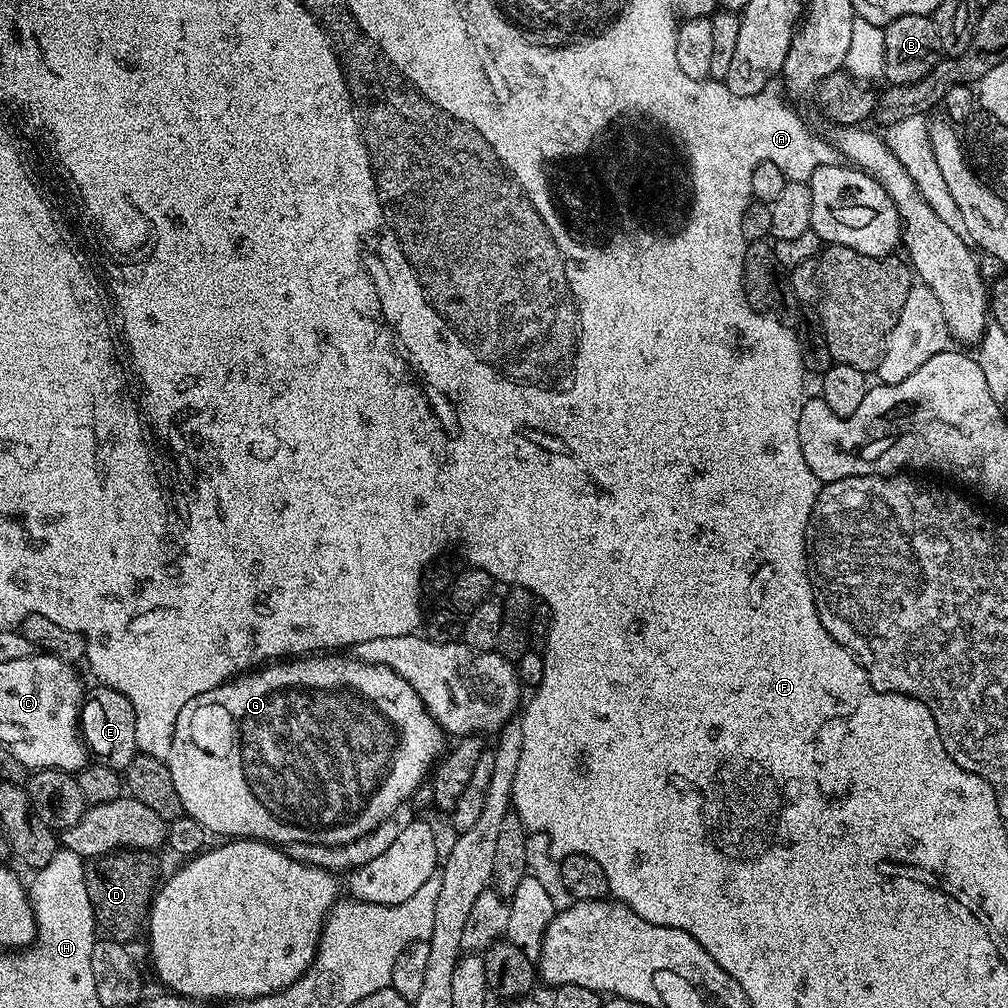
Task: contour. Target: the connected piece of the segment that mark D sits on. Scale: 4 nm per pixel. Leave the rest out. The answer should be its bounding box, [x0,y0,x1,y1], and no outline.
[84,849,161,945]

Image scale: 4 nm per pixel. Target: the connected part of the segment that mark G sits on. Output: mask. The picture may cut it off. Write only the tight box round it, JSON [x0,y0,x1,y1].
[166,654,446,846]

